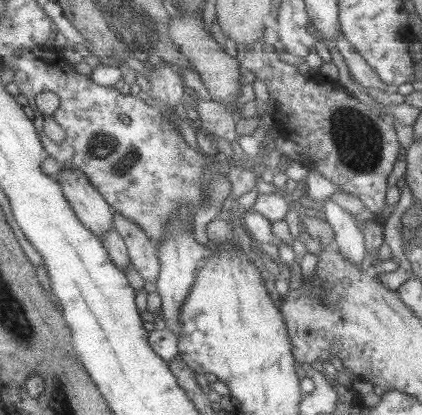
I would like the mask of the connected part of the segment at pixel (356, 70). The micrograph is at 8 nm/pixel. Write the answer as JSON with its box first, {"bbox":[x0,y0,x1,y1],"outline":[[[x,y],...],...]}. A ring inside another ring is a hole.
{"bbox":[337,32,395,92],"outline":[[[342,32],[337,36],[337,47],[356,83],[362,87],[379,88],[385,92],[395,90],[380,80],[374,70],[371,70],[371,67],[364,61],[364,58],[354,49],[354,46],[343,36]]]}

